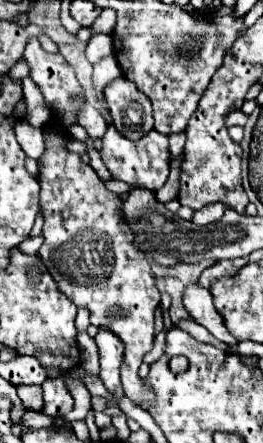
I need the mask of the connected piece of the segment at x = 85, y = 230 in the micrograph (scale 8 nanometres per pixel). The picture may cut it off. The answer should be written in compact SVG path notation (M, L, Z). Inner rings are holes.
M31 38L25 48L25 60L31 66L31 78L37 82L45 96L45 106L51 110L51 120L47 124L49 138L45 142L47 150L39 158L39 184L41 184L41 208L45 216L43 224L43 238L45 244L39 248L39 256L49 268L51 276L55 278L59 290L73 302L83 304L91 310L91 324L97 328L109 328L113 330L123 342L125 342L125 360L121 366L121 382L125 396L129 396L133 402L137 402L141 408L149 408L153 404L153 388L139 376L139 362L143 362L143 356L153 348L155 340L155 306L161 300L161 294L155 286L155 278L151 274L151 266L147 258L131 246L131 232L123 224L123 212L121 212L121 198L109 190L105 190L103 182L95 174L95 170L89 164L81 164L79 154L71 154L65 150L67 136L61 136L61 132L67 132L69 124L77 120L77 106L69 104L71 96L83 96L83 88L75 78L73 68L63 60L61 54L47 54L41 50L39 40Z

